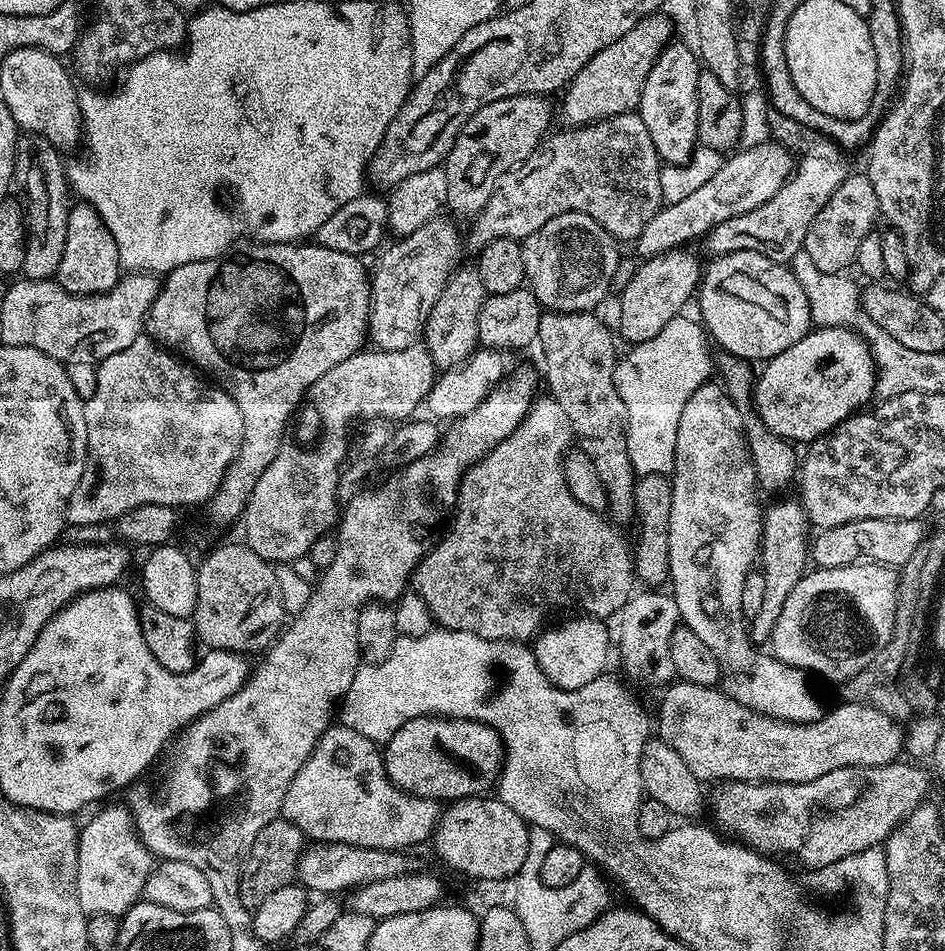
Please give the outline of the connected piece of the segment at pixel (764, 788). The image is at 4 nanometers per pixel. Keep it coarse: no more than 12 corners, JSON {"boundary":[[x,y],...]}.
{"boundary":[[915,763],[797,784],[715,785],[712,816],[819,870],[884,841],[919,804]]}

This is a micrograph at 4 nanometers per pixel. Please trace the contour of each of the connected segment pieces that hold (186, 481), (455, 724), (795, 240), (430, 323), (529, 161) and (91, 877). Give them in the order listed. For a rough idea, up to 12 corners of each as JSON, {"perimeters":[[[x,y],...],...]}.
{"perimeters":[[[147,334],[95,367],[67,523],[205,505],[232,395]],[[419,716],[382,748],[403,792],[437,802],[497,783],[488,724]],[[808,156],[774,198],[707,233],[711,255],[788,264],[850,168]],[[471,263],[453,270],[424,322],[437,369],[480,343],[486,293]],[[639,111],[555,132],[471,221],[477,249],[581,212],[634,242],[661,208]],[[127,807],[79,829],[78,902],[123,917],[154,867]]]}

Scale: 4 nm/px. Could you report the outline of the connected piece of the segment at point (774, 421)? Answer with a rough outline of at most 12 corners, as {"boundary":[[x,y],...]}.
{"boundary":[[810,330],[759,369],[754,411],[811,442],[876,390],[868,343]]}

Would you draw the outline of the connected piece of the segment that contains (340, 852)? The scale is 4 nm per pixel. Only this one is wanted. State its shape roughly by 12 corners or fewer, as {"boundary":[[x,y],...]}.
{"boundary":[[312,842],[298,880],[316,894],[405,875],[399,851]]}

